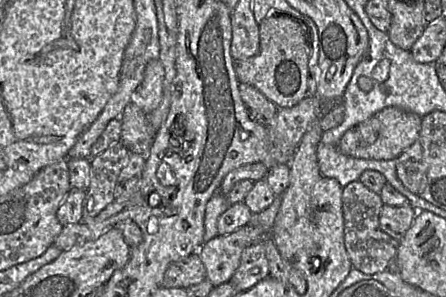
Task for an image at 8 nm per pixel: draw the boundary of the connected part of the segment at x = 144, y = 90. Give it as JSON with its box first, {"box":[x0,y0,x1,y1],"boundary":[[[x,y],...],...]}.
{"box":[137,58,165,114],"boundary":[[[158,58],[146,64],[143,80],[137,88],[137,101],[145,114],[159,107],[163,99],[164,76],[165,69]]]}

